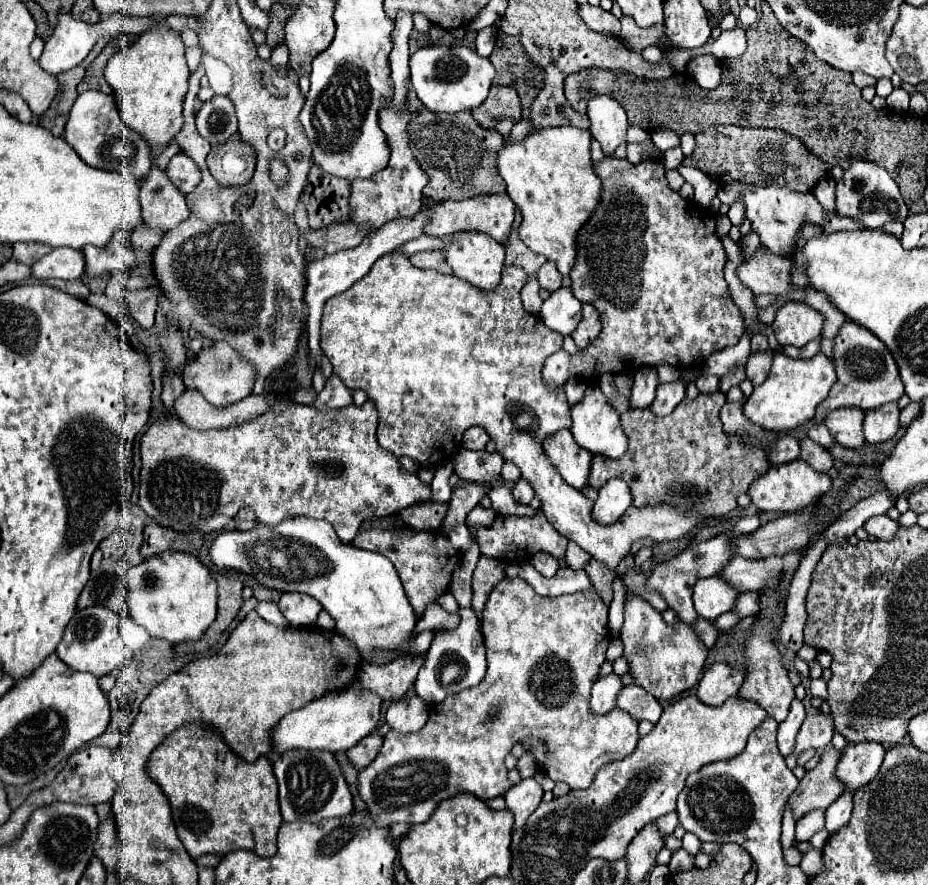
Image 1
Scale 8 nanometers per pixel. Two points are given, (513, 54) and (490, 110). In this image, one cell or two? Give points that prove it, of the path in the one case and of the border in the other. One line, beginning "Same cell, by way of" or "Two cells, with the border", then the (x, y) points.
Two cells, with the border (492, 86), (509, 86), (513, 89), (516, 89), (517, 93), (519, 94), (519, 99), (521, 100), (522, 108), (524, 109), (525, 117)

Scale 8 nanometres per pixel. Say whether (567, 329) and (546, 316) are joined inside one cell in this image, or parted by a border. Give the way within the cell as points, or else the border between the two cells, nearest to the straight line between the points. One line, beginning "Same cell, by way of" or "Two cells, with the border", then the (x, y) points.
Same cell, by way of (557, 320)

